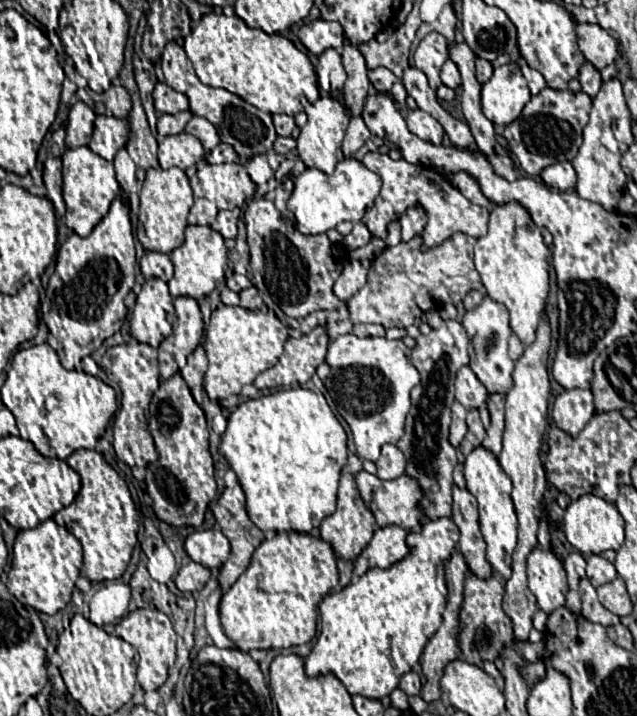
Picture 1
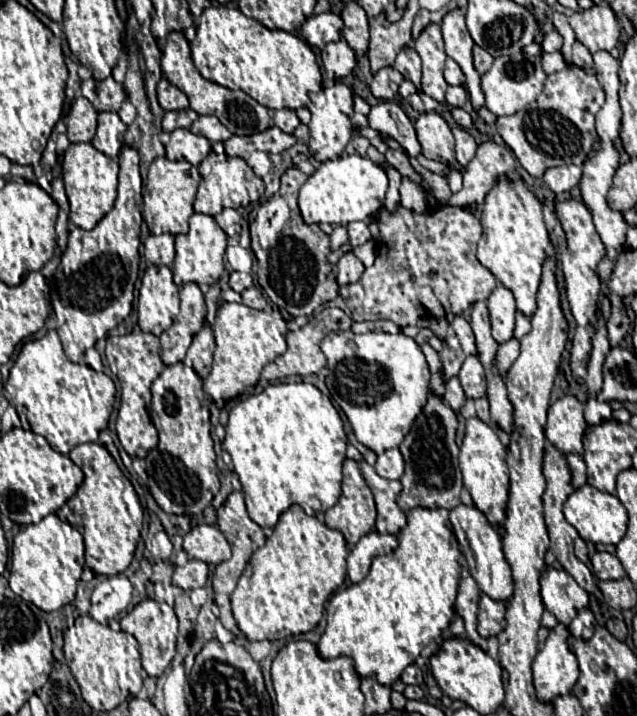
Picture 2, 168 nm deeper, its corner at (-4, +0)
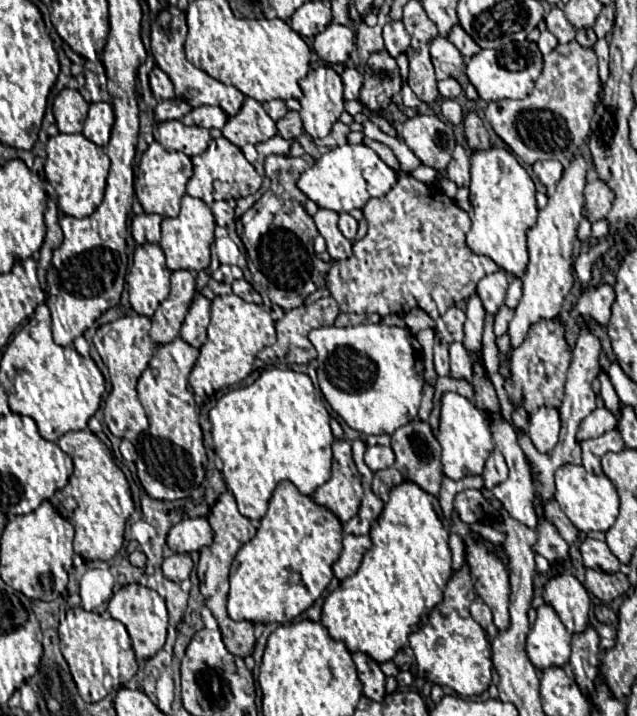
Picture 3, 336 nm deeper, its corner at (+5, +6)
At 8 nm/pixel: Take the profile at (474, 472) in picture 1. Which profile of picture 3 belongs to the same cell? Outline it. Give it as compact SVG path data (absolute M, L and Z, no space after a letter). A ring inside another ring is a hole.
M451 392L441 398L441 422L437 438L443 448L443 470L445 476L451 480L463 480L465 476L481 476L485 470L485 462L495 448L485 414L467 398Z

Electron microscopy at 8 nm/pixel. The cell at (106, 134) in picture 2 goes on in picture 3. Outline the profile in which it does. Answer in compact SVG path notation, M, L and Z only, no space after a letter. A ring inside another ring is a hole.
M107 102L91 104L87 120L85 120L83 136L97 146L107 146L113 122L115 122L115 118L113 118L111 104L107 104Z

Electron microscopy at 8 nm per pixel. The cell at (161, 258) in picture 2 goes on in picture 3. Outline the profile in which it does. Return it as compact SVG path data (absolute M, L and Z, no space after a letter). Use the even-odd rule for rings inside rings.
M139 214L133 218L131 222L131 234L137 242L137 246L141 244L159 244L161 238L161 216L159 214Z

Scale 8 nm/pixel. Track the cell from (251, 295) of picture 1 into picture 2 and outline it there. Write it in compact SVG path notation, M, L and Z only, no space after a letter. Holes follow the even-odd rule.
M254 286L246 288L246 290L241 293L241 297L242 302L244 302L246 306L250 306L250 308L257 310L263 310L266 308L266 300L264 300L262 292L260 292L258 288L254 288Z

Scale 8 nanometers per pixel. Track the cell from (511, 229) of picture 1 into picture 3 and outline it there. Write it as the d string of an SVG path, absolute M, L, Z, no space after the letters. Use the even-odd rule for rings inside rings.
M489 148L471 154L471 230L467 234L467 246L475 254L489 256L499 270L511 278L525 274L527 256L527 232L537 222L535 184L527 170L505 148Z

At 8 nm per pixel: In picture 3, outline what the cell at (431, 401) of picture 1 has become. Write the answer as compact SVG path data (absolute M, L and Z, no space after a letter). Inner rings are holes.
M411 420L409 424L401 426L393 436L391 436L391 448L395 452L395 464L385 470L383 474L377 474L381 484L387 488L383 490L375 490L377 496L381 496L383 500L389 498L389 490L397 484L403 484L405 480L413 480L421 490L439 496L441 490L441 482L443 482L443 468L441 468L441 446L439 440L435 438L429 422L425 420Z

